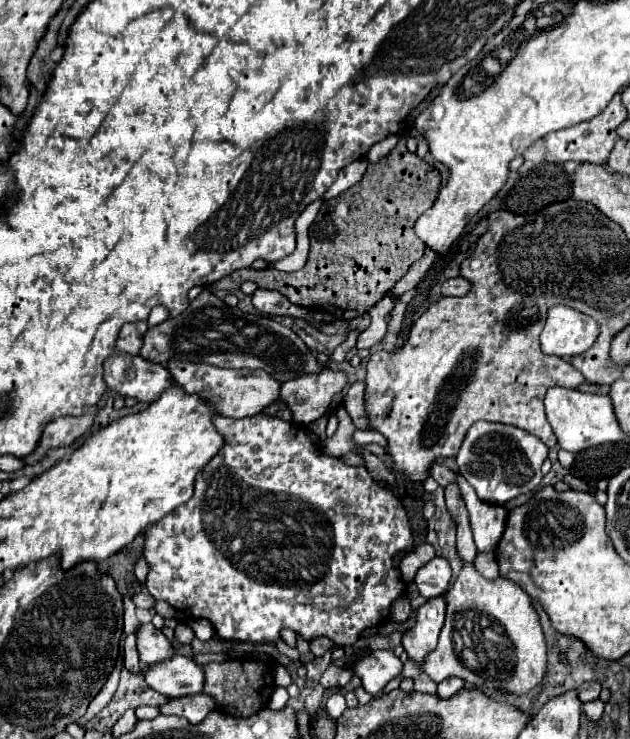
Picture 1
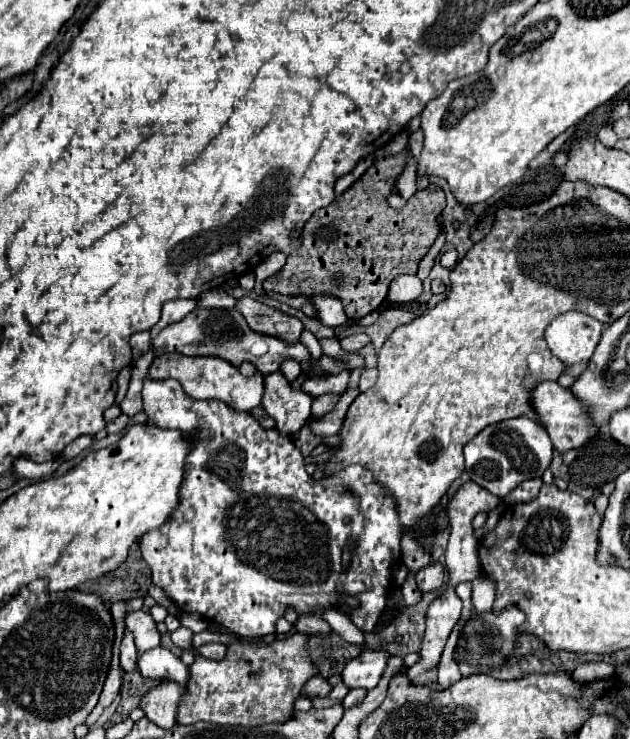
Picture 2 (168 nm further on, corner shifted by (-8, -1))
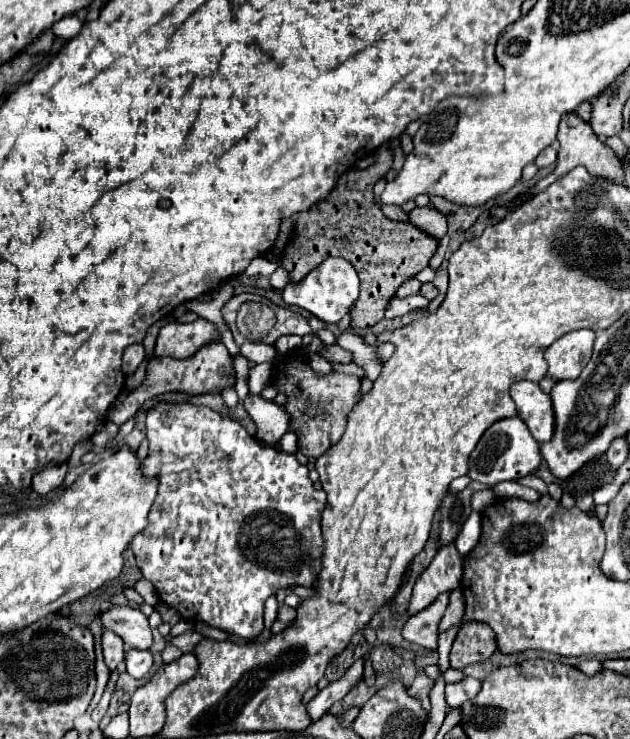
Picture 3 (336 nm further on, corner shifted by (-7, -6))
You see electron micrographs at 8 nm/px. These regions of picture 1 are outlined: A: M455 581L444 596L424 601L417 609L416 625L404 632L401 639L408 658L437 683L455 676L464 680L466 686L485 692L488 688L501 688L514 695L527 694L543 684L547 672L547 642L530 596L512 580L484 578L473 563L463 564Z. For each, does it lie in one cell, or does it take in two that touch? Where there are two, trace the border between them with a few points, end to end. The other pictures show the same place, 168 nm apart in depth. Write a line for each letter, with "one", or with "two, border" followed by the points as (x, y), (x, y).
A: two, border (444, 596), (446, 606), (443, 625), (439, 631), (436, 645), (424, 658), (422, 667)

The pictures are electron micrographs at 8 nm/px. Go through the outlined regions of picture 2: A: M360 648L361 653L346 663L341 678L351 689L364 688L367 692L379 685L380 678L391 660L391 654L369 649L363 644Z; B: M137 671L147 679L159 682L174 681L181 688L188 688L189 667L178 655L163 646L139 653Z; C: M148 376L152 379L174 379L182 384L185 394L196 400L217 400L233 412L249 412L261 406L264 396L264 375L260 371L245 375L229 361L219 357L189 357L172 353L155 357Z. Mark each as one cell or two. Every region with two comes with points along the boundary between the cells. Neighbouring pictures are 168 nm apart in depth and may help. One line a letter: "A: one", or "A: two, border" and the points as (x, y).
A: one
B: one
C: one

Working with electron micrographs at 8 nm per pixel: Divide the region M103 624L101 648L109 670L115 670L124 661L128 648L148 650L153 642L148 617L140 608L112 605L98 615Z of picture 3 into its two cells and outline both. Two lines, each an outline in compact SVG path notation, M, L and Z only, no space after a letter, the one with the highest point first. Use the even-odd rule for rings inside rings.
M112 605L100 612L103 629L111 630L123 640L124 647L148 650L153 642L148 617L140 608L129 605Z
M103 629L101 634L101 648L103 652L104 662L109 670L115 670L119 662L124 661L124 654L126 648L123 640L117 634L112 633L111 630Z

